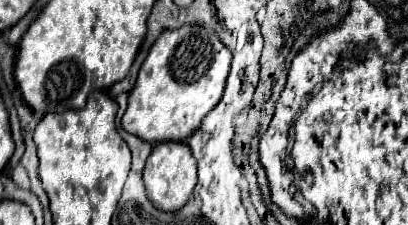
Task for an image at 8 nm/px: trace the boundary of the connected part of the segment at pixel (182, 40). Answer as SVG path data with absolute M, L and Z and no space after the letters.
M185 25L181 29L163 31L153 43L147 59L143 61L137 83L129 93L129 105L121 119L123 129L149 143L185 141L201 125L203 117L221 101L229 67L231 51L219 41L219 37L211 29L201 25Z

